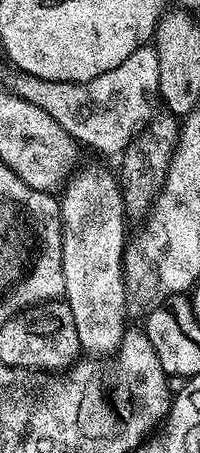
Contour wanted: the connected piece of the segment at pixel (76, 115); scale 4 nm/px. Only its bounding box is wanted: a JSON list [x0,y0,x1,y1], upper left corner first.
[21,46,160,157]

